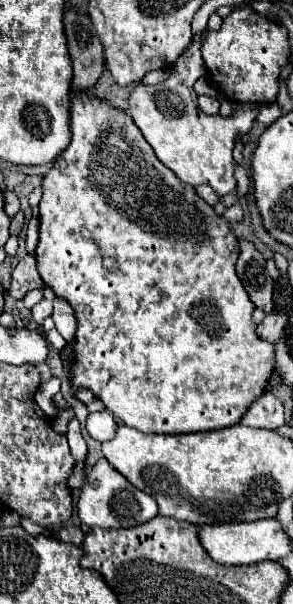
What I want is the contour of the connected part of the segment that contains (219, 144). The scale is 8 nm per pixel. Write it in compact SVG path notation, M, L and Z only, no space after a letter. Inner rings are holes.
M197 37L183 51L181 59L177 59L177 63L171 67L169 79L161 85L137 85L129 97L127 111L165 167L169 167L183 183L191 187L209 185L219 197L223 197L233 193L237 187L233 177L235 139L243 139L251 131L261 105L239 103L231 117L205 115L199 109L197 95L191 89L195 81L205 73L199 47L201 43Z

